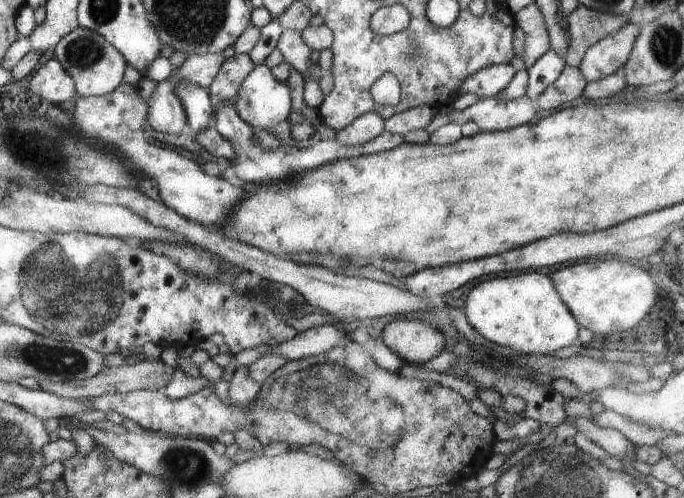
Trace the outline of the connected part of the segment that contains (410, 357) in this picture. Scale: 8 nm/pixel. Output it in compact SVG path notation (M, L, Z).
M395 316L381 332L383 344L401 358L403 364L420 366L444 349L444 336L427 322Z

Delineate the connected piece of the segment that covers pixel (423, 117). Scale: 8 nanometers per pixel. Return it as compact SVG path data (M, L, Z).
M426 105L406 109L385 119L384 130L402 136L411 130L425 128L436 112L437 109Z

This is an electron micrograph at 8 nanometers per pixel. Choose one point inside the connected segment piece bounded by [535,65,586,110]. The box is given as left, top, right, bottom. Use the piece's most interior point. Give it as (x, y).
(569, 84)

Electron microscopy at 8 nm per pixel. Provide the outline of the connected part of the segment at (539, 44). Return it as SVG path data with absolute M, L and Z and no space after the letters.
M535 1L520 8L513 14L513 18L515 26L525 34L523 54L520 57L525 67L529 67L549 48L545 22Z

